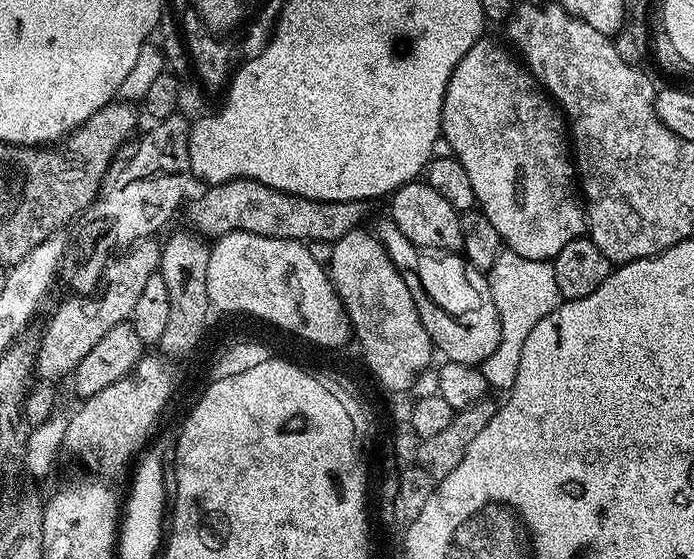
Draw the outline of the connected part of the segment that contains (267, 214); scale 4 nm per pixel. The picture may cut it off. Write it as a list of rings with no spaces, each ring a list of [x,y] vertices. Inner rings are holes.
[[[227,180],[225,184],[214,184],[203,190],[205,192],[188,208],[187,223],[205,238],[219,238],[231,232],[249,232],[283,240],[321,240],[326,246],[332,246],[348,231],[361,227],[360,219],[366,208],[362,200],[322,202],[291,196],[257,180]]]

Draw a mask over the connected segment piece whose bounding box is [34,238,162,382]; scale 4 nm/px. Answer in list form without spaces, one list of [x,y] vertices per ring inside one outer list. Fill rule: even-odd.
[[[156,238],[136,241],[103,265],[99,287],[87,294],[72,294],[69,300],[57,306],[48,329],[40,336],[40,348],[36,351],[34,372],[41,381],[56,382],[59,376],[67,377],[113,326],[131,321],[144,284],[157,275],[161,247],[161,241]]]

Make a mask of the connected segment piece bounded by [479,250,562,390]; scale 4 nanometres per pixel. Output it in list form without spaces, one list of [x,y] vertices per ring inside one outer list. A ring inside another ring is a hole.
[[[504,250],[486,275],[500,319],[500,341],[494,354],[490,354],[490,358],[479,365],[479,370],[491,389],[511,390],[514,378],[518,378],[518,362],[522,359],[522,345],[526,337],[530,335],[530,330],[534,330],[534,326],[538,326],[538,322],[542,322],[542,318],[546,318],[546,314],[561,304],[562,297],[558,282],[554,282],[554,266],[546,260],[522,258],[522,254]]]

